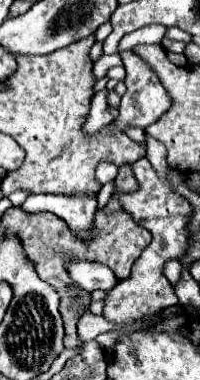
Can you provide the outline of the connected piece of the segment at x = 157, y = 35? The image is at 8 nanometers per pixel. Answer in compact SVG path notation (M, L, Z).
M147 26L147 28L139 28L131 34L127 34L121 42L119 42L119 52L123 50L131 50L131 46L137 44L161 44L165 36L165 28L163 26Z

